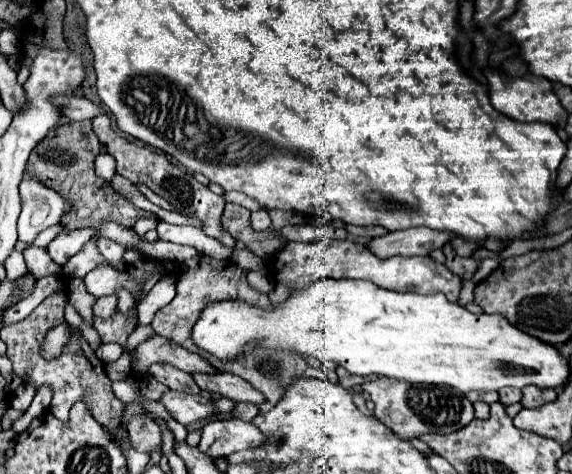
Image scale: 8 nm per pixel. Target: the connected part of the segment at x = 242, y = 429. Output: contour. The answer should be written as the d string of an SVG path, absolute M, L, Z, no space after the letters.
M217 419L203 427L199 449L209 457L227 457L235 451L261 447L267 437L253 425L241 419Z

